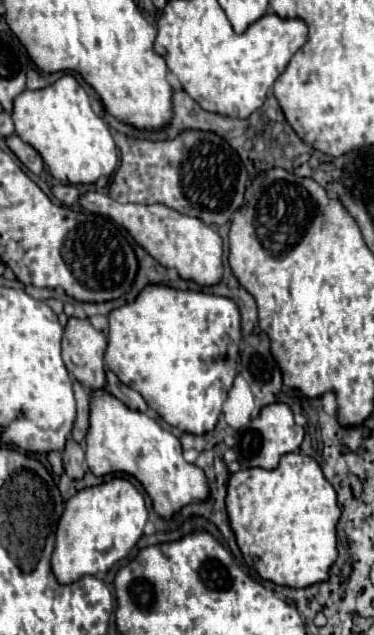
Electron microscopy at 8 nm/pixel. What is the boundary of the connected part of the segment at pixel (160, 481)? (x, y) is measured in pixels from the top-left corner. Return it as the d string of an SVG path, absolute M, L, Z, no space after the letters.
M106 390L92 392L86 462L94 476L106 476L114 472L134 476L152 498L154 512L164 520L170 520L188 504L206 502L210 498L210 486L204 470L184 460L180 440L166 432L148 414L128 410Z

